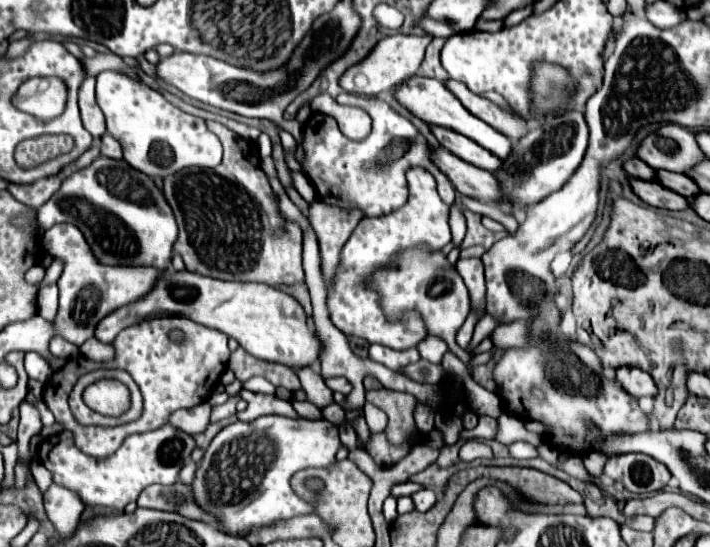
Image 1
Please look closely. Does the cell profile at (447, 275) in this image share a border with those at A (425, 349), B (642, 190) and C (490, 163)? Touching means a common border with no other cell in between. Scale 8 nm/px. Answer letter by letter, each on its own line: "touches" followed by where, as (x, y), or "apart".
A: touches (440, 338)
B: apart
C: apart

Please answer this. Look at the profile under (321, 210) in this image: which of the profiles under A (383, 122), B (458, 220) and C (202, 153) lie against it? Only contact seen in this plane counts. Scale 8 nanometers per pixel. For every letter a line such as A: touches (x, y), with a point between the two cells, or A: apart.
A: touches (341, 206)
B: apart
C: apart

